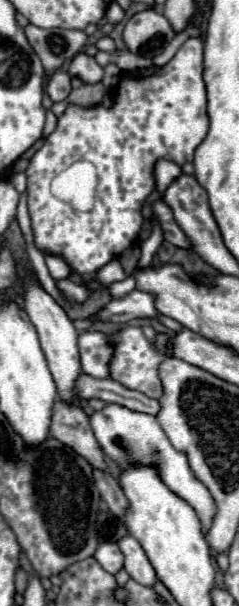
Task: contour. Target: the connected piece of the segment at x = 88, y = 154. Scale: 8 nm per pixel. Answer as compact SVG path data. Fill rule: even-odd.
M188 39L178 53L164 65L158 67L148 77L138 77L132 73L122 73L118 85L114 87L114 103L110 107L80 107L70 103L64 115L58 117L58 125L54 133L44 139L44 145L34 153L30 165L26 169L28 175L28 211L32 217L34 240L46 255L56 255L66 259L72 269L80 275L82 283L74 283L70 279L56 281L60 293L74 303L84 303L92 291L100 289L100 281L96 273L112 259L116 259L124 249L132 247L142 229L142 205L146 197L154 191L154 165L158 159L168 159L178 165L190 163L194 159L194 151L202 143L208 131L208 99L206 99L206 83L202 79L202 39ZM76 161L90 161L98 169L98 187L96 187L96 203L92 211L80 213L68 203L56 199L50 191L52 179L70 167Z

